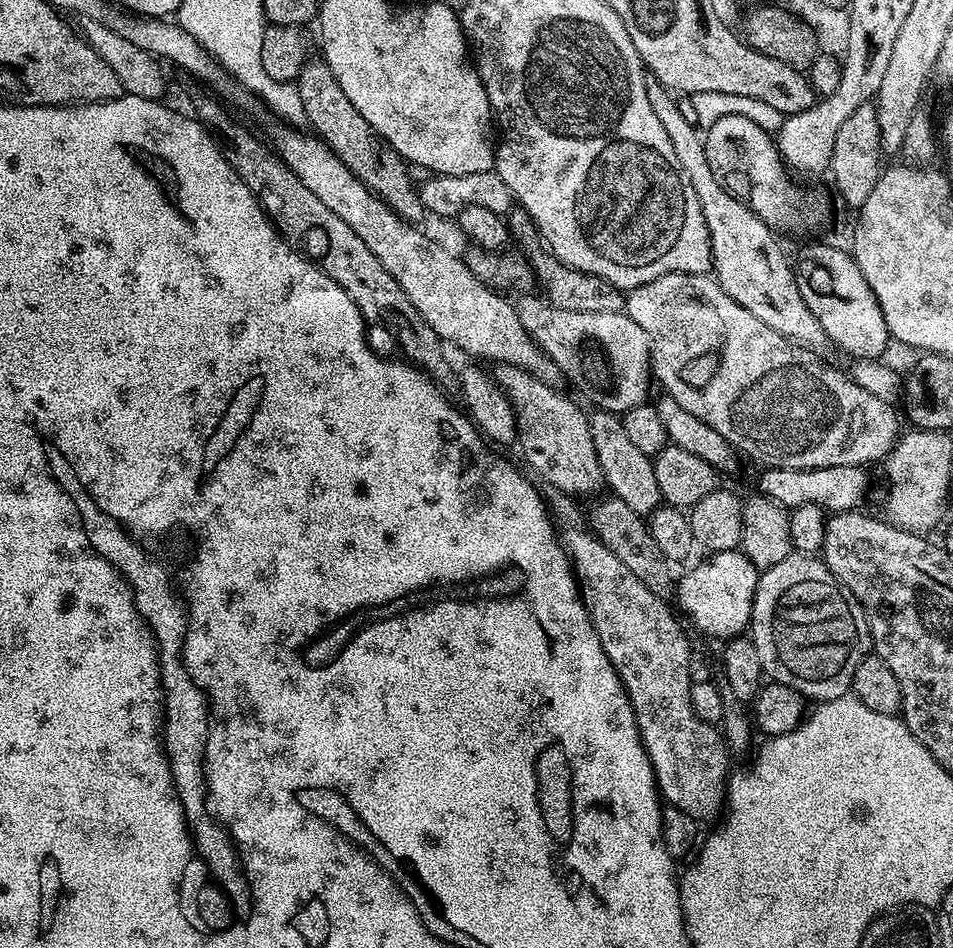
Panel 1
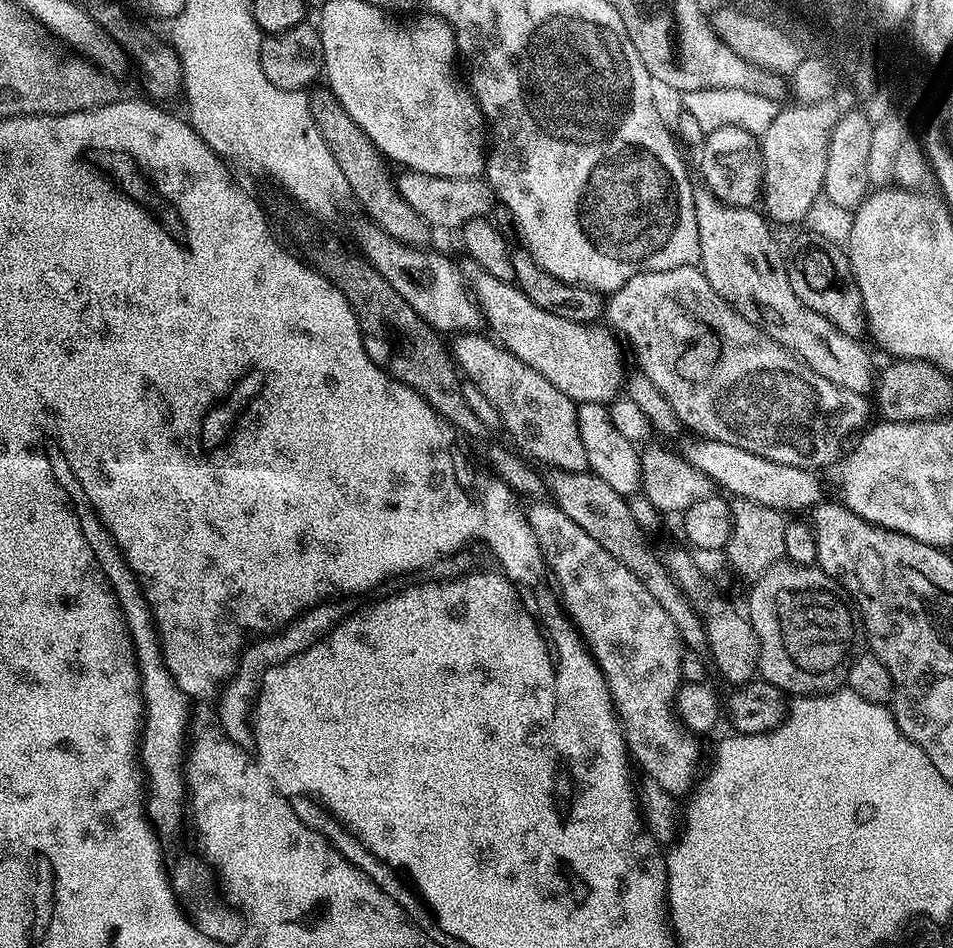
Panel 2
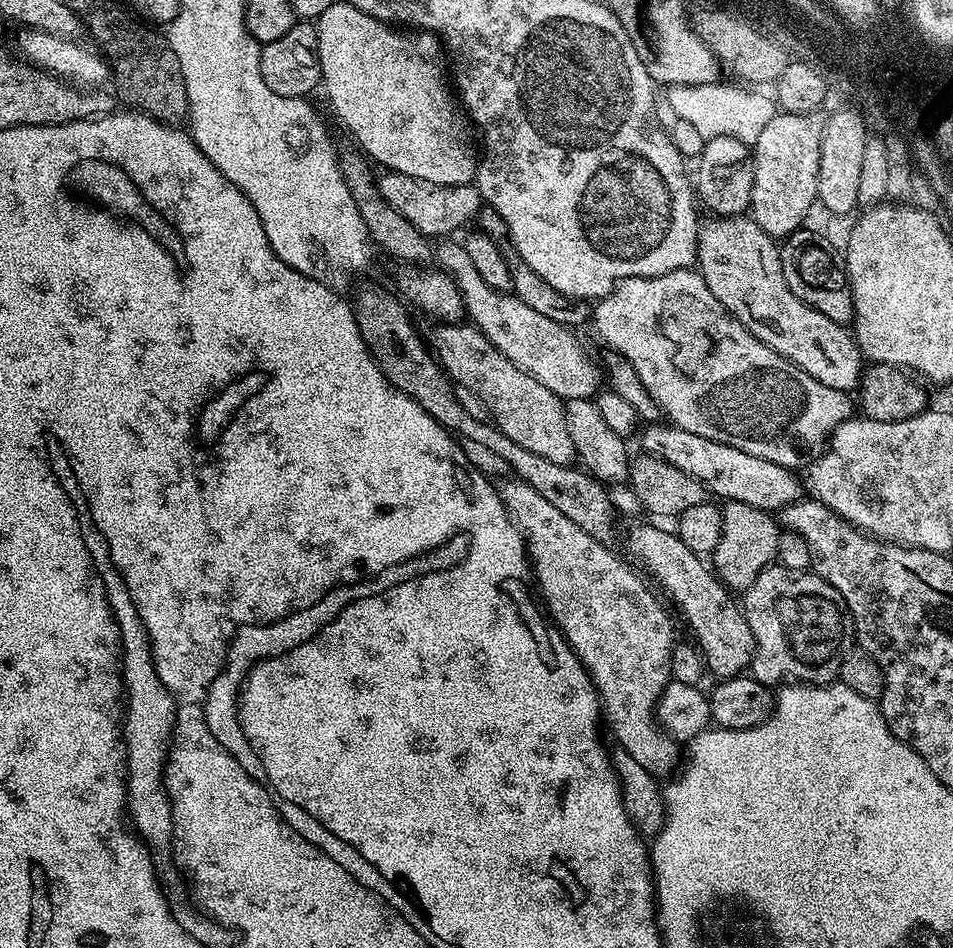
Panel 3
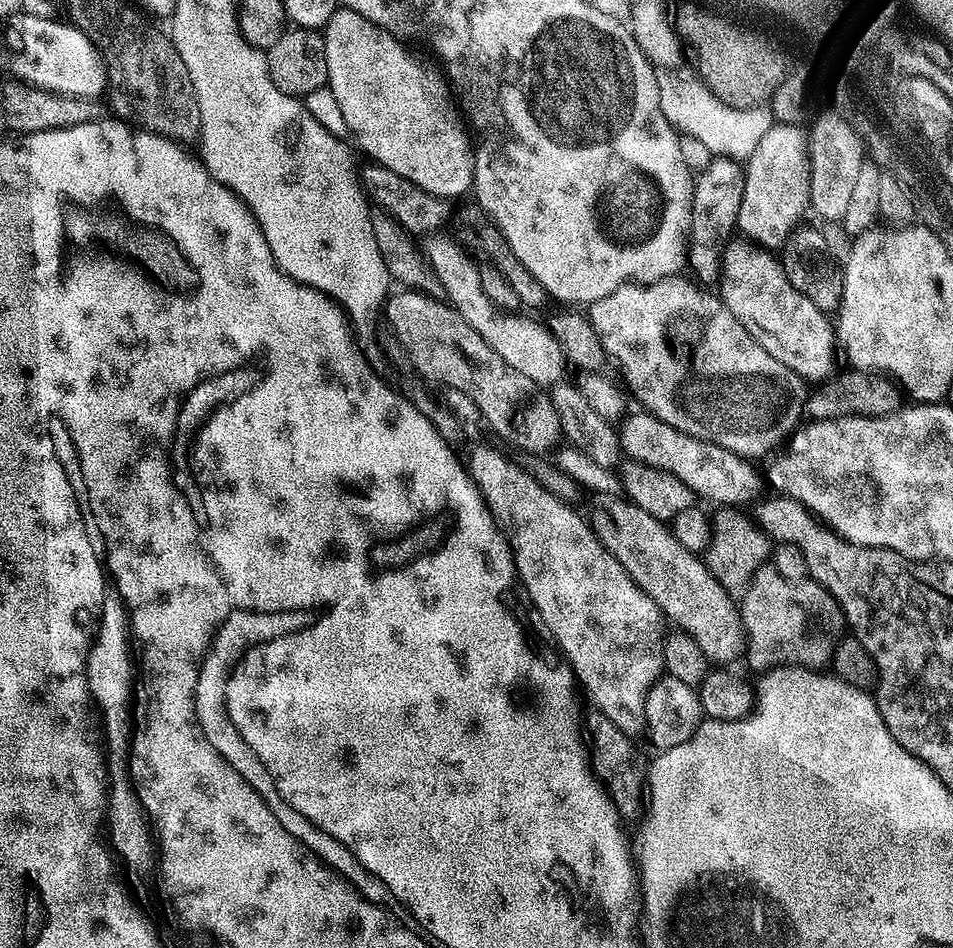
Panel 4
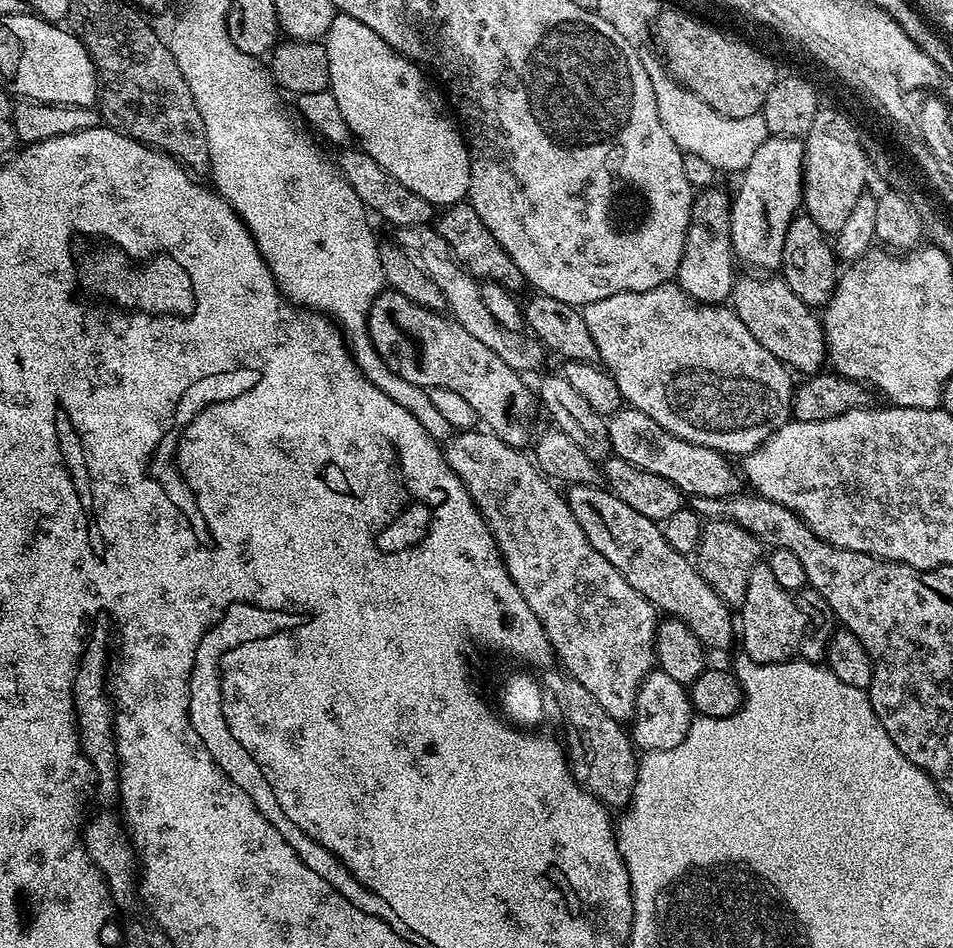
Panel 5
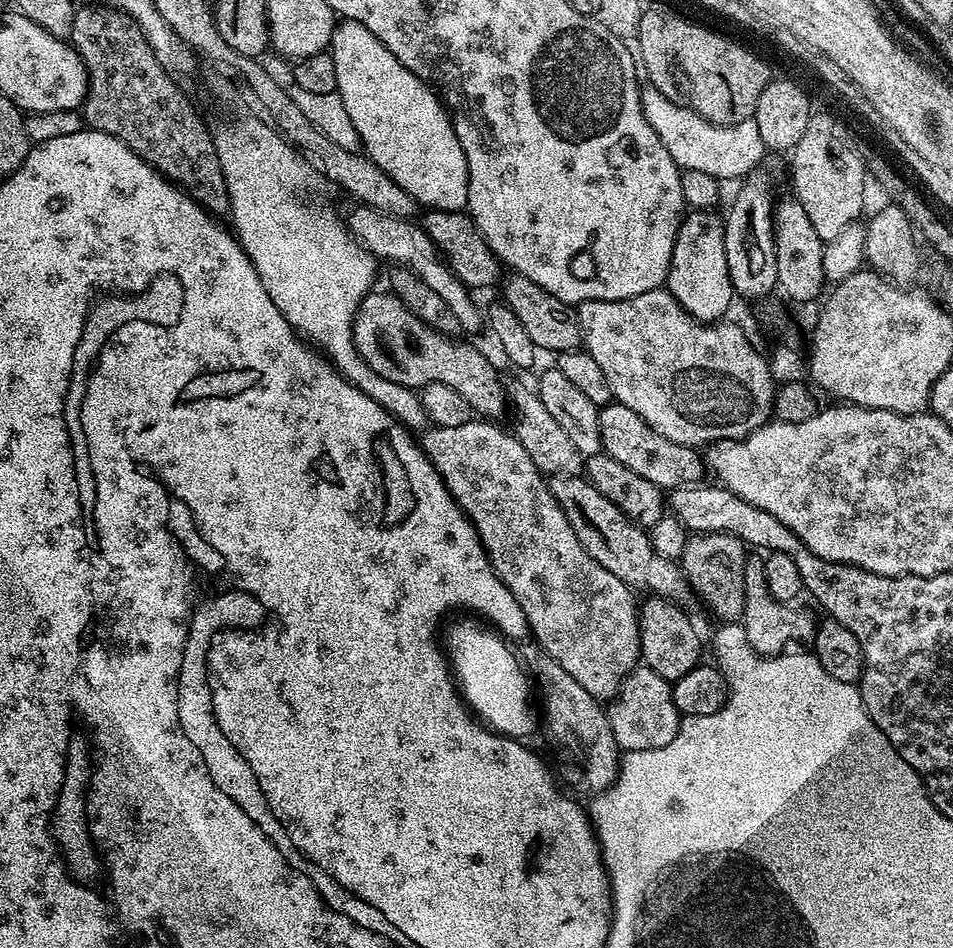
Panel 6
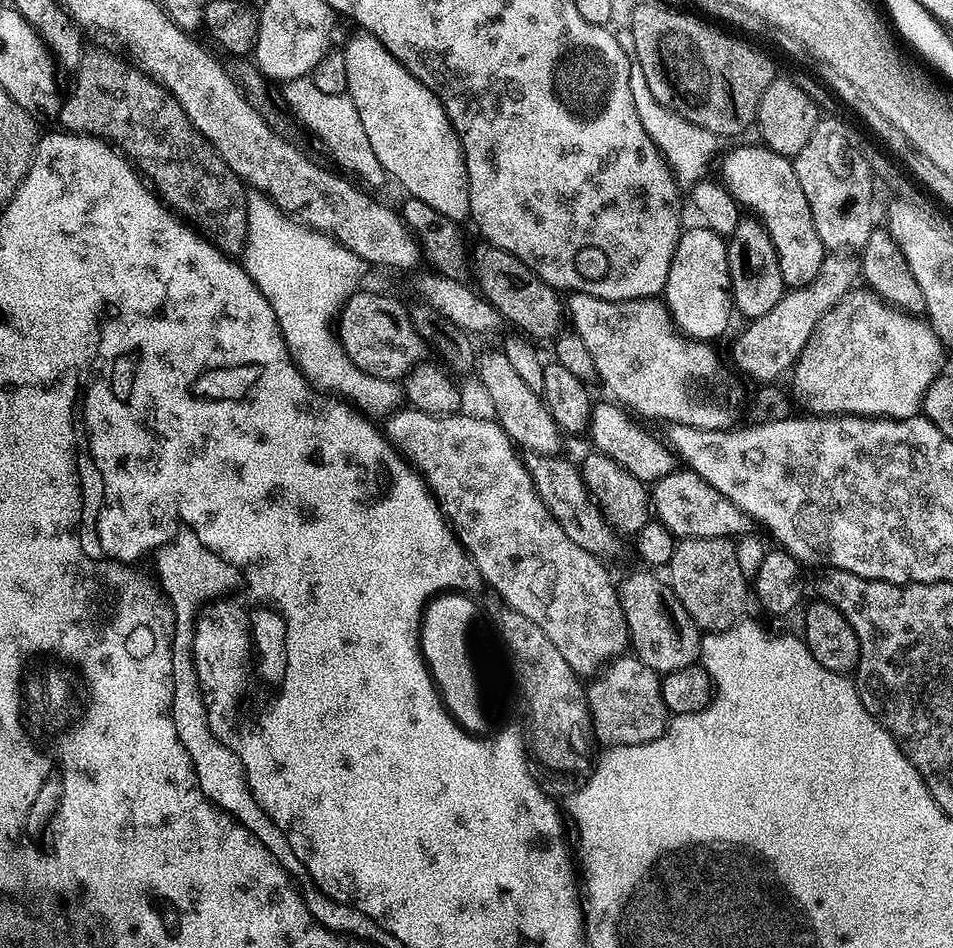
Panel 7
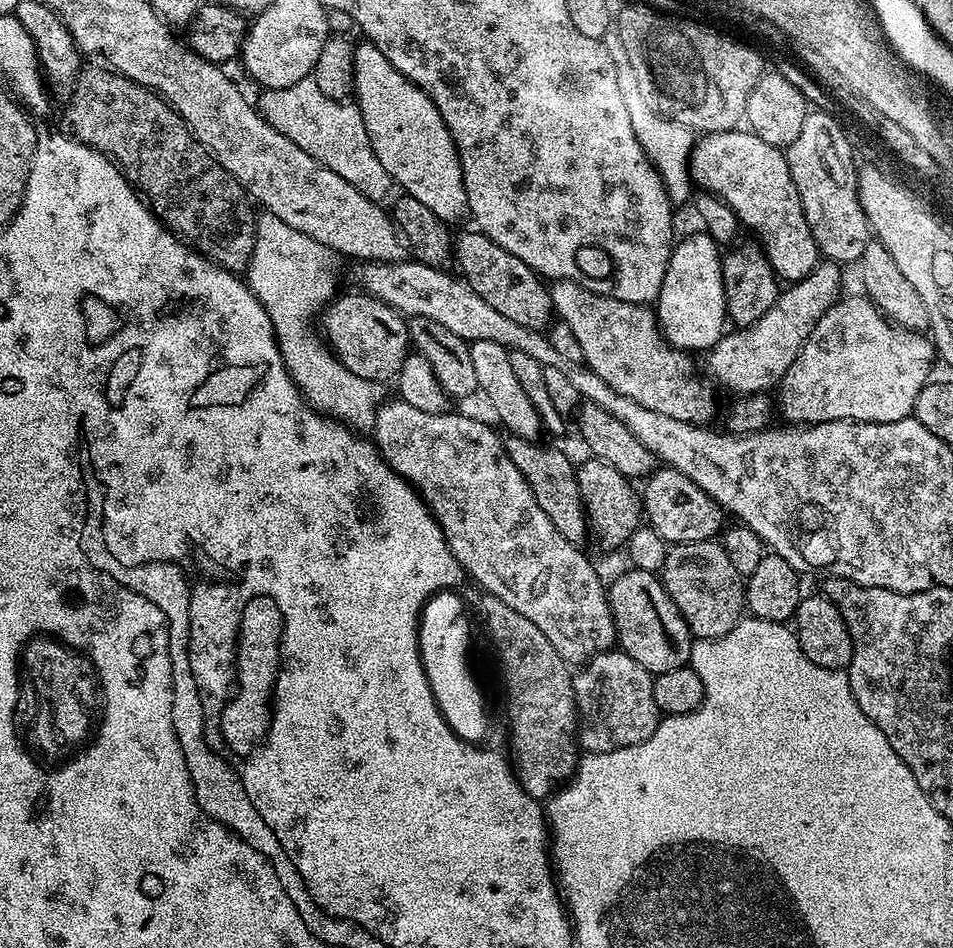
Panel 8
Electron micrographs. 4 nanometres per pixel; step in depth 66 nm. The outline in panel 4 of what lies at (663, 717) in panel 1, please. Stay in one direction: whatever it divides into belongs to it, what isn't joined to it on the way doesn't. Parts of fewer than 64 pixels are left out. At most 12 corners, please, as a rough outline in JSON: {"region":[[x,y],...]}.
{"region":[[496,448],[467,457],[591,707],[645,731],[660,608]]}

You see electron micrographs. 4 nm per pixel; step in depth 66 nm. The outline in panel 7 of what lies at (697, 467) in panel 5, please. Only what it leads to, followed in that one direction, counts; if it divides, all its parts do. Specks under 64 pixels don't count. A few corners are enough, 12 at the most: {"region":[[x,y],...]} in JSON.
{"region":[[596,402],[591,447],[649,486],[677,471],[661,437],[619,403]]}

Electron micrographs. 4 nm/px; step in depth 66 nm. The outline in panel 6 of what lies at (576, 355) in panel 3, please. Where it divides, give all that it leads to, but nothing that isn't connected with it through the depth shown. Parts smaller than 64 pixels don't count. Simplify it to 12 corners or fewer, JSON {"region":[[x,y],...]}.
{"region":[[356,206],[348,230],[380,262],[409,268],[465,333],[482,328],[473,293],[415,219]]}

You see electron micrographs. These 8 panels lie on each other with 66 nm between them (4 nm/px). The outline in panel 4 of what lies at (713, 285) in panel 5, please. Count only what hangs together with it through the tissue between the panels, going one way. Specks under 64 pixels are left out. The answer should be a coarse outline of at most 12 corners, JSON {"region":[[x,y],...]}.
{"region":[[713,158],[695,179],[687,263],[715,265],[742,202],[741,161]]}

